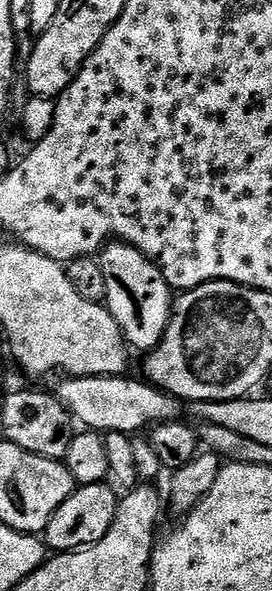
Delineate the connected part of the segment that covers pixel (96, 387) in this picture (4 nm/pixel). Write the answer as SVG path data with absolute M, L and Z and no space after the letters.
M106 375L81 379L64 377L59 380L60 388L55 388L54 394L62 401L62 405L66 405L66 409L72 414L77 424L84 423L80 425L97 433L112 432L132 437L143 432L140 431L143 427L151 429L162 423L175 423L185 418L185 400L177 399L175 395L161 391L159 387L152 386L143 378L128 378Z

